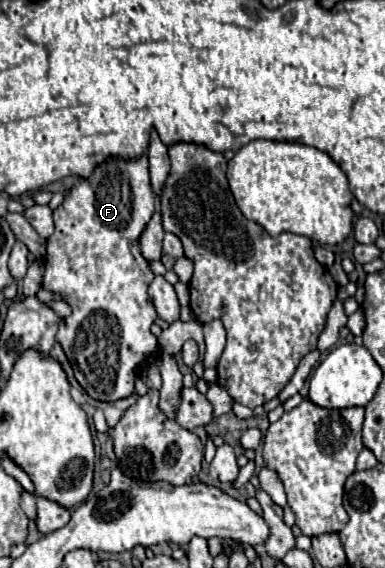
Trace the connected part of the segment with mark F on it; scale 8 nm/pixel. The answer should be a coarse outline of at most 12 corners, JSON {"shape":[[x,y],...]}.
{"shape":[[110,156],[54,210],[42,288],[96,400],[158,352],[138,248],[148,156]]}

